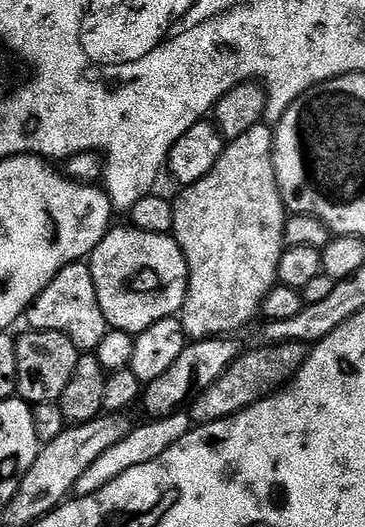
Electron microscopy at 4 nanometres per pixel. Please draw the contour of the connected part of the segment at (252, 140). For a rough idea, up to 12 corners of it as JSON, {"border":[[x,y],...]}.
{"border":[[273,130],[181,188],[192,341],[239,334],[277,284]]}

